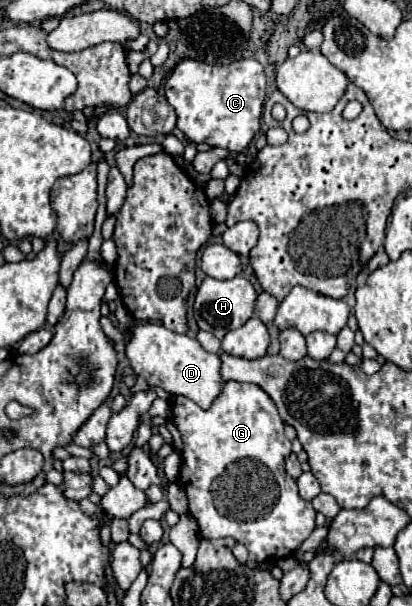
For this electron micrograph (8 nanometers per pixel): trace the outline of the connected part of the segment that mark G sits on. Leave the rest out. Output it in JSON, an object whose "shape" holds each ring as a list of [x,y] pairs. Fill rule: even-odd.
{"shape":[[[228,380],[222,384],[222,390],[218,394],[218,398],[212,402],[212,406],[208,410],[200,408],[194,400],[186,398],[186,396],[176,396],[174,402],[172,402],[172,422],[174,426],[180,430],[180,436],[182,436],[182,464],[180,464],[180,474],[178,474],[178,484],[184,486],[184,492],[188,496],[188,512],[192,514],[192,518],[196,520],[198,524],[198,530],[200,530],[200,536],[202,538],[228,538],[232,536],[236,542],[244,544],[248,554],[250,554],[250,560],[252,562],[264,562],[268,558],[284,558],[288,554],[292,554],[308,536],[310,532],[316,528],[316,522],[314,522],[314,516],[316,516],[316,510],[312,508],[312,504],[308,500],[302,500],[300,494],[298,494],[298,486],[296,486],[296,480],[292,476],[286,474],[284,470],[284,460],[290,456],[290,440],[284,436],[284,420],[280,418],[278,414],[278,408],[276,404],[272,402],[272,398],[256,384],[246,384],[246,382],[234,382],[234,380]]]}

